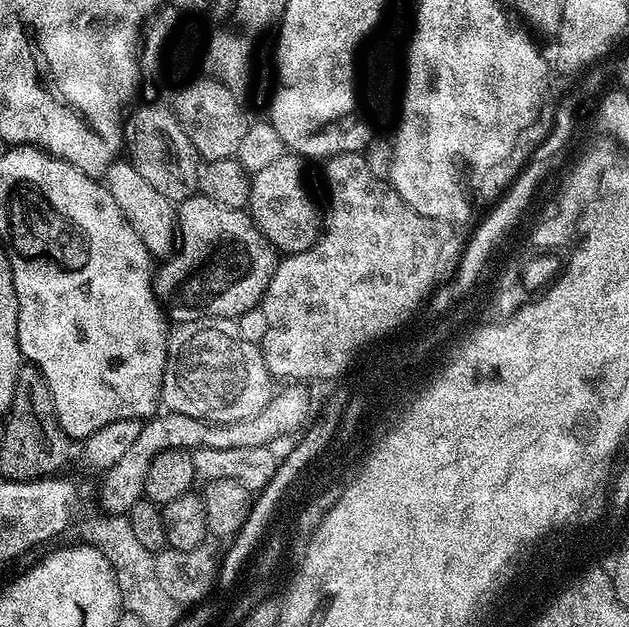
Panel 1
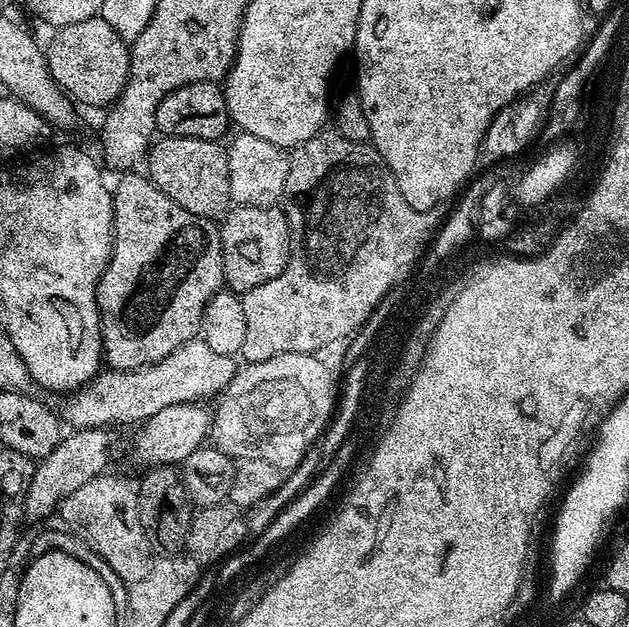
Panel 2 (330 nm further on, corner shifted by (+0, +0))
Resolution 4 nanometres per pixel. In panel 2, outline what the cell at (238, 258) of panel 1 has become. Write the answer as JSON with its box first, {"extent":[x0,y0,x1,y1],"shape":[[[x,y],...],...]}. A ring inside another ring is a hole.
{"extent":[96,170,225,372],"shape":[[[129,170],[119,179],[120,181],[112,188],[112,256],[100,279],[96,301],[100,307],[100,333],[104,343],[104,360],[107,367],[117,372],[133,372],[136,368],[144,368],[147,364],[162,362],[162,358],[174,354],[178,346],[197,339],[206,306],[225,287],[224,259],[222,258],[220,224],[217,221],[198,218],[190,214],[190,210],[182,210],[182,206],[178,206],[174,198],[166,198],[166,194],[162,194],[162,190],[158,190],[158,186],[154,186],[154,182],[149,180],[143,171]]]}

